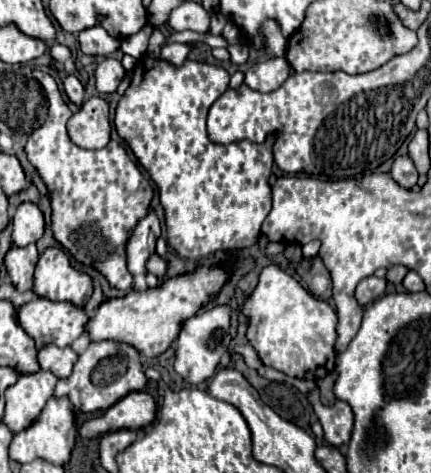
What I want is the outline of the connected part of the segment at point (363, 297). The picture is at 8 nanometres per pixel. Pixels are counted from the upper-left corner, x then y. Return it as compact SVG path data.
M370 275L370 277L366 277L366 279L362 279L358 283L354 297L356 297L356 301L358 301L360 307L366 307L374 299L382 297L384 291L386 291L386 279L378 279L378 277Z

